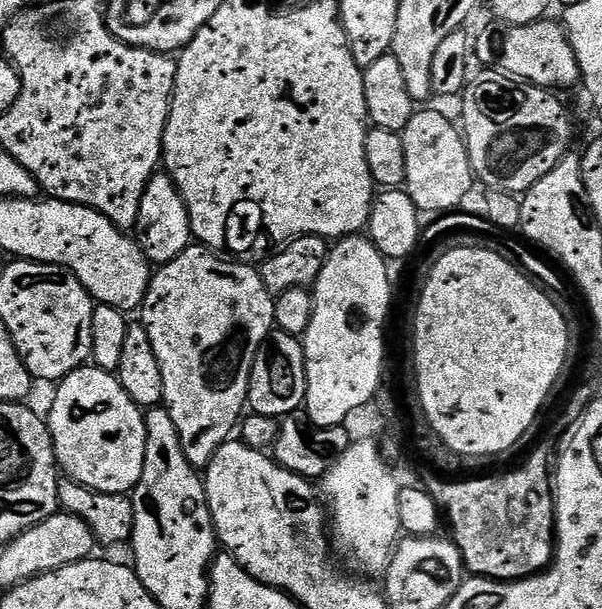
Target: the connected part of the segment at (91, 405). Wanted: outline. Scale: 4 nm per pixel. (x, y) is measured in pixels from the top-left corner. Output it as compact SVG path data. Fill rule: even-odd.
M83 366L70 372L57 385L54 405L48 415L50 437L54 439L54 456L58 467L69 479L104 494L133 493L144 470L146 453L146 417L143 409L124 390L117 375L97 366Z

